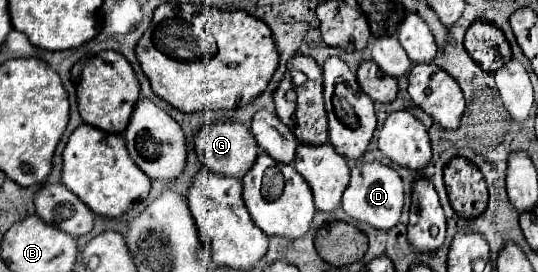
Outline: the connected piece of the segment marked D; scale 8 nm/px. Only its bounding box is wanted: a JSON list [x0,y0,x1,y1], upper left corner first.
[343,159,403,229]

